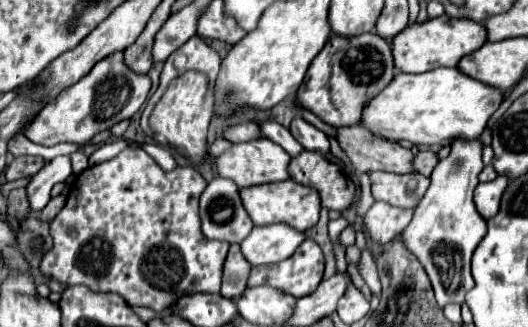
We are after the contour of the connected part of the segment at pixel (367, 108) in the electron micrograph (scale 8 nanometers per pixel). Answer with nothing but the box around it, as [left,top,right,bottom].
[360,68,502,146]

